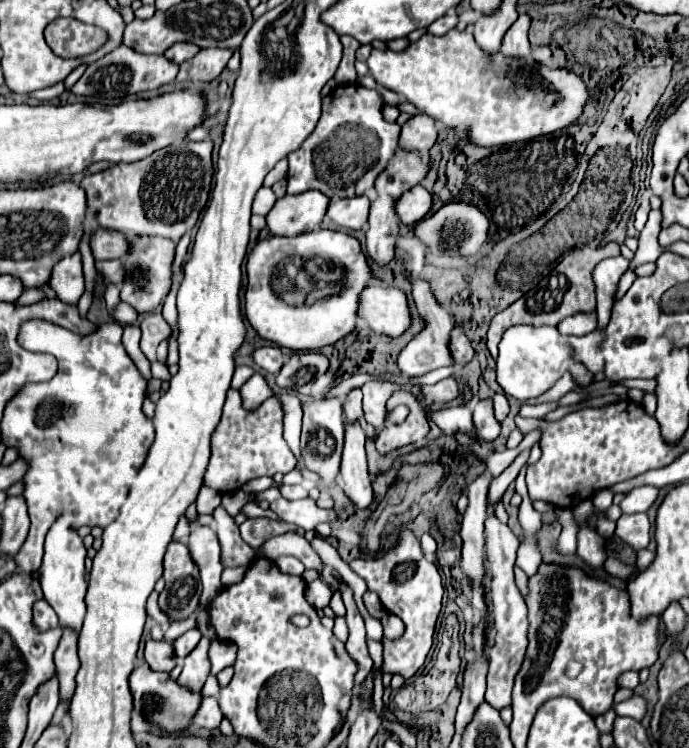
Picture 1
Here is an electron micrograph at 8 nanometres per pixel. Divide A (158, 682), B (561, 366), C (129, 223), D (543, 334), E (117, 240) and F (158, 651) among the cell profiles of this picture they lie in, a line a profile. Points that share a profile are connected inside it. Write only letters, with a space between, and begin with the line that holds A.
A
B D
C
E
F

